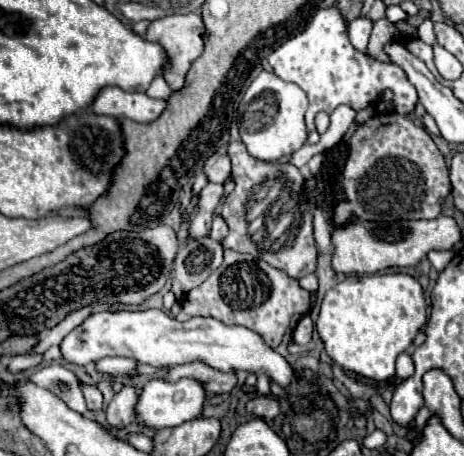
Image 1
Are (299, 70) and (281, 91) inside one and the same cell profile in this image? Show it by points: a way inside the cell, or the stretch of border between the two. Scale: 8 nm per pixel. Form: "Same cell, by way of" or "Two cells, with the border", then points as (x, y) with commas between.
Two cells, with the border (273, 71), (281, 80), (297, 84), (307, 95), (308, 110), (304, 115), (304, 121), (308, 133)

